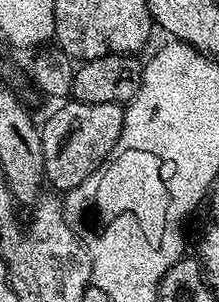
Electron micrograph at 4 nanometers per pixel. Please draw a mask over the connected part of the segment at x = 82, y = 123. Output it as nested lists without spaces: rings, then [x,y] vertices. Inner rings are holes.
[[[66,100],[61,103],[59,110],[50,114],[50,119],[41,123],[42,147],[44,148],[44,168],[46,169],[45,181],[50,182],[59,192],[65,192],[84,184],[92,172],[100,169],[106,157],[116,148],[116,140],[120,140],[120,132],[124,128],[125,109],[116,104],[88,104]]]

